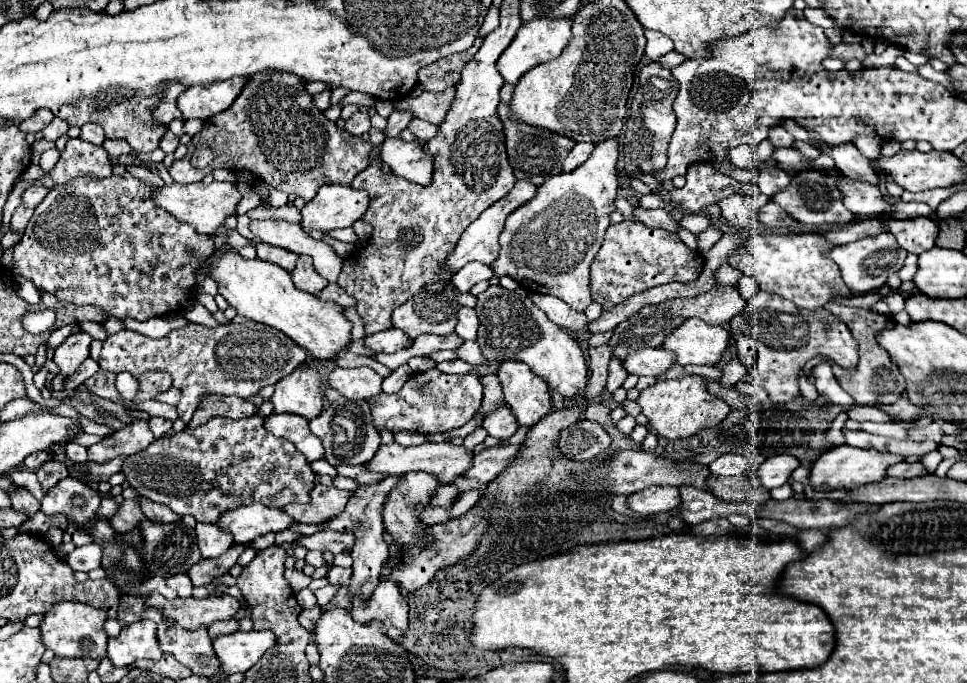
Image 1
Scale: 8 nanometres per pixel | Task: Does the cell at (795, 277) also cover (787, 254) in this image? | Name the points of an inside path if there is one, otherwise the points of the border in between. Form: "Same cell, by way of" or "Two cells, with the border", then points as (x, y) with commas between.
Same cell, by way of (794, 265)

